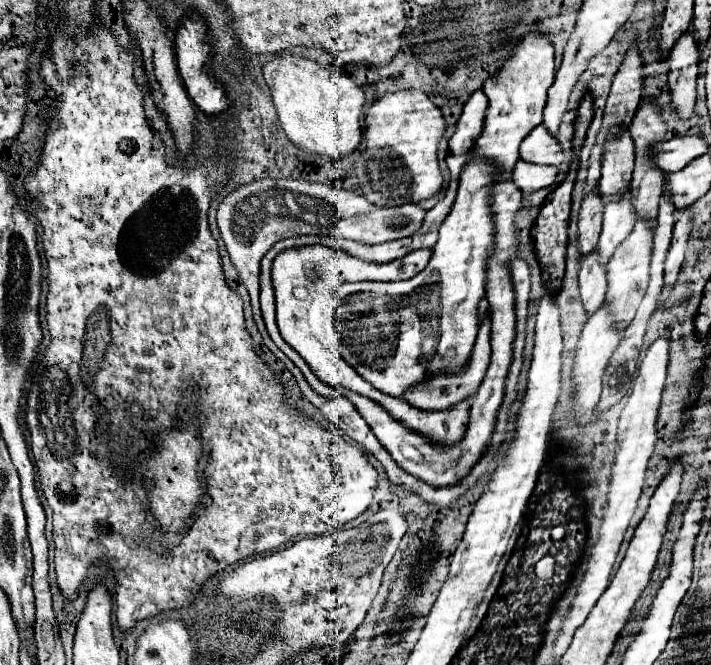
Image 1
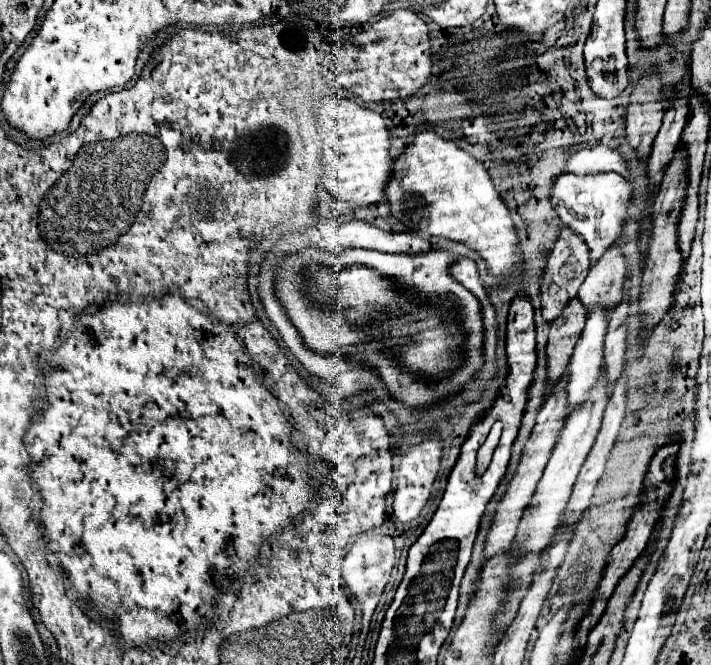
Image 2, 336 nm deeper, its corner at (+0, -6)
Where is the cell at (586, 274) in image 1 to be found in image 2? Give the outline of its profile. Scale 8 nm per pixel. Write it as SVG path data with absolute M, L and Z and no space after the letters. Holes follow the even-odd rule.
M563 376L555 388L553 388L553 394L549 394L549 398L545 400L543 408L539 410L539 416L537 416L537 424L533 428L533 434L529 436L529 442L525 444L523 448L523 454L521 454L521 460L519 460L519 466L517 466L517 472L515 476L511 478L509 486L507 486L507 492L505 496L501 498L499 506L495 508L495 516L493 516L493 522L491 522L491 530L487 534L487 540L485 540L485 550L483 550L483 562L495 558L495 556L501 556L505 552L509 552L511 544L513 544L513 538L515 538L515 532L517 532L517 526L519 526L519 520L523 516L523 510L529 506L531 502L531 496L537 488L537 482L545 470L545 464L549 462L549 456L551 456L551 450L557 442L557 436L561 434L561 428L563 428L563 416L565 416L565 378Z

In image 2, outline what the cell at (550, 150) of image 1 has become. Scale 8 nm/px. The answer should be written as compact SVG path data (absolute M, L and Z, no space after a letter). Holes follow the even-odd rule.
M595 146L595 148L581 148L575 154L571 154L565 160L565 172L583 176L593 172L617 172L621 176L627 176L627 164L623 156L617 150L611 150L607 146Z

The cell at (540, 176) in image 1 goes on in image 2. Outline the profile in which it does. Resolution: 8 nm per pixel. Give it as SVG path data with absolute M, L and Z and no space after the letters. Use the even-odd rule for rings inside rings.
M597 172L587 176L563 174L553 184L551 202L563 224L573 228L589 246L589 258L593 266L603 256L605 248L609 248L621 232L625 212L631 202L631 182L615 172Z

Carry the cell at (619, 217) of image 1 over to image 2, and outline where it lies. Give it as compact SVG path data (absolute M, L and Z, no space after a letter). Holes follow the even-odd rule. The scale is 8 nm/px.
M595 308L587 316L585 330L577 340L575 352L569 362L567 380L567 412L565 418L589 400L589 390L597 384L603 364L603 340L607 332L607 310Z

